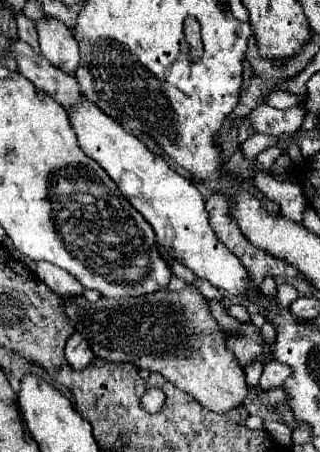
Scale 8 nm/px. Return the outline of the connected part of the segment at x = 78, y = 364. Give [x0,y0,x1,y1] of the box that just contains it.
[66,332,94,370]

